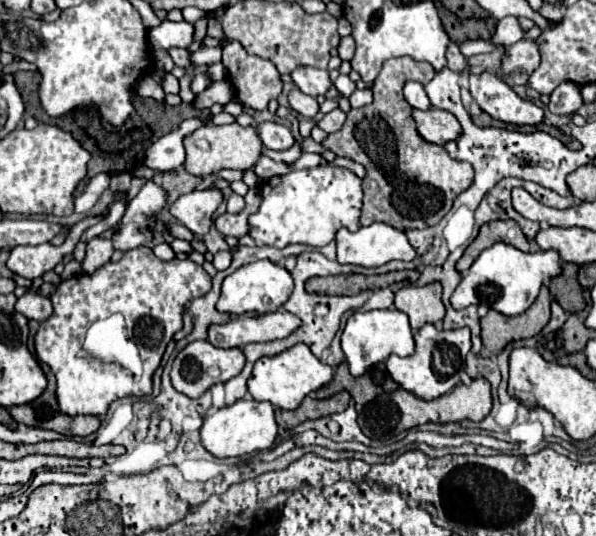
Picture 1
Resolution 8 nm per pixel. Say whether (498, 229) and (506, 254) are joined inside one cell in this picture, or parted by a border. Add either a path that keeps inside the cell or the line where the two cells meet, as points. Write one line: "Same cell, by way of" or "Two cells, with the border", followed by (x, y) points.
Two cells, with the border (462, 273), (466, 273), (483, 250), (490, 248), (497, 242), (506, 242), (523, 252), (530, 252), (534, 249)

